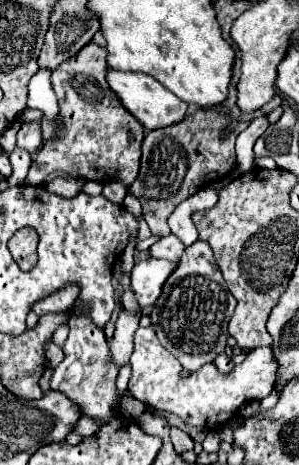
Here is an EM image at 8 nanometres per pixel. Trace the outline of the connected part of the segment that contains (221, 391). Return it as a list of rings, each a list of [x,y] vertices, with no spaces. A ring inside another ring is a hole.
[[[149,325],[145,329],[139,327],[135,333],[131,369],[133,373],[129,379],[129,389],[139,401],[155,409],[169,411],[181,417],[187,425],[215,429],[219,423],[227,423],[229,419],[233,419],[245,401],[261,401],[273,391],[279,363],[273,357],[271,347],[257,347],[251,349],[245,361],[237,365],[231,373],[219,373],[213,363],[207,363],[199,371],[191,373],[189,379],[181,379],[181,365],[177,357],[171,355],[165,347],[161,347],[153,325]]]

